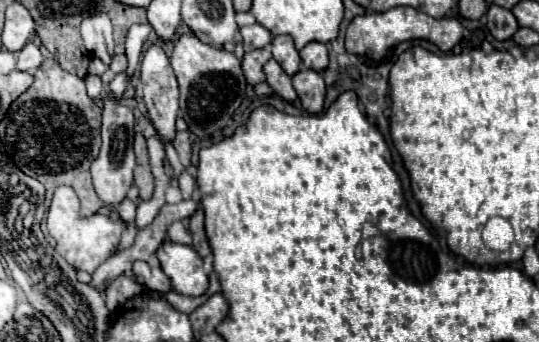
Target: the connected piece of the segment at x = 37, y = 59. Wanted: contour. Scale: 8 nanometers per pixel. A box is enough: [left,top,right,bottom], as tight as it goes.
[18,43,44,73]

